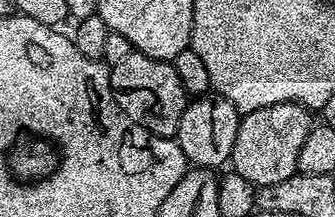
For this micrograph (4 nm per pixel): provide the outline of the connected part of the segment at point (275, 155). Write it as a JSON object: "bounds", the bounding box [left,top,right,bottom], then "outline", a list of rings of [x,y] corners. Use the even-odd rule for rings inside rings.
{"bounds":[231,103,315,187],"outline":[[[275,103],[271,107],[259,107],[259,111],[251,111],[242,116],[239,123],[239,131],[235,135],[235,147],[231,158],[232,172],[243,175],[247,183],[254,187],[279,183],[282,179],[291,179],[291,175],[297,172],[299,163],[299,151],[307,135],[313,130],[315,124],[314,114],[303,105],[295,103]]]}

